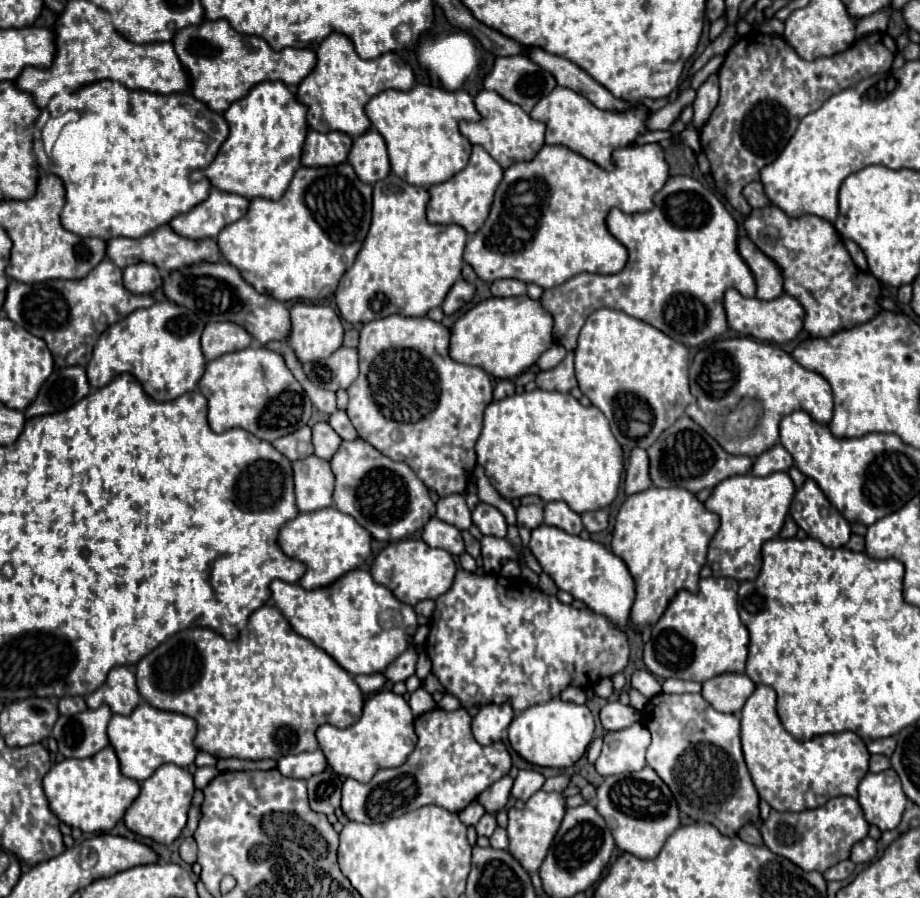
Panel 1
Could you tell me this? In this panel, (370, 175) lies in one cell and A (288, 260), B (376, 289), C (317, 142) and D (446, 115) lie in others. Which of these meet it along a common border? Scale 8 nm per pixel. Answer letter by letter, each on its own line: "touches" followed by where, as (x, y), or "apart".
A: touches (357, 174)
B: touches (382, 178)
C: touches (350, 150)
D: touches (386, 146)

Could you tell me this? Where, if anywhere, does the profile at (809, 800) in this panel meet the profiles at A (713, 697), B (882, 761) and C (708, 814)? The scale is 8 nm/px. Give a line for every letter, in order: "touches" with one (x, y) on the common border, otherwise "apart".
A: touches (747, 699)
B: touches (868, 762)
C: touches (744, 758)

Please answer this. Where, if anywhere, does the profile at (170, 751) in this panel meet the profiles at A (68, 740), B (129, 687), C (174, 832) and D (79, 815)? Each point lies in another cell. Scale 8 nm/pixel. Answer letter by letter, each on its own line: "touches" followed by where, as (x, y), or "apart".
A: touches (106, 729)
B: touches (129, 713)
C: touches (164, 764)
D: touches (120, 765)

